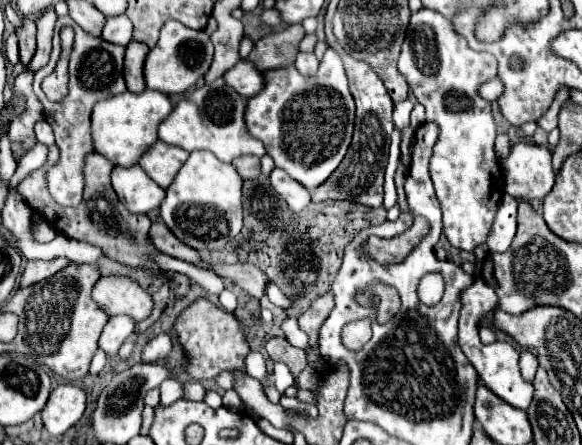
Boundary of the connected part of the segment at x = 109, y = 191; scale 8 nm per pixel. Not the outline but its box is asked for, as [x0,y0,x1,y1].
[18,145,160,273]

